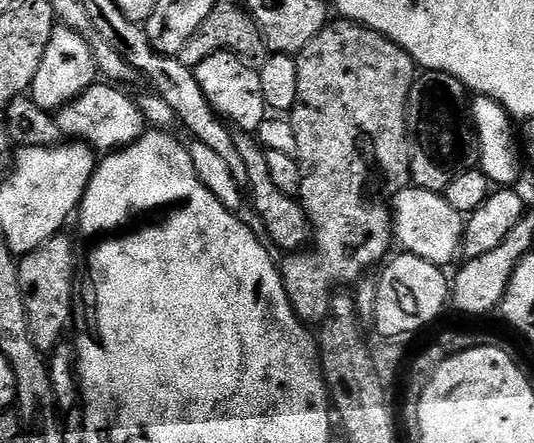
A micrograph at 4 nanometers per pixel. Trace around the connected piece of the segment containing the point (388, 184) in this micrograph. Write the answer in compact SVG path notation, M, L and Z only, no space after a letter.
M335 18L328 22L315 35L313 42L309 42L309 46L305 46L297 53L297 102L289 114L289 119L293 126L293 134L297 134L297 150L294 157L299 161L301 170L301 186L297 199L303 205L303 213L307 216L307 223L313 233L313 244L315 240L315 249L312 252L304 251L302 254L284 255L282 257L284 260L281 260L281 271L289 302L295 307L295 313L298 314L299 319L308 326L318 325L327 319L329 293L332 290L342 289L339 288L342 284L351 284L354 280L361 279L366 274L367 268L373 267L379 259L382 261L388 255L387 247L393 244L393 212L389 207L389 202L394 201L395 195L402 188L411 184L412 149L407 148L407 95L416 75L417 65L403 48L394 44L389 38L369 30L364 24L355 24L352 20L342 18Z

